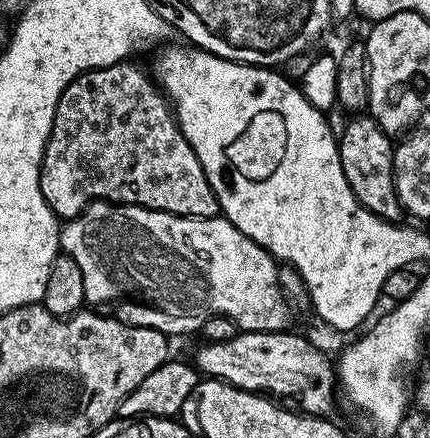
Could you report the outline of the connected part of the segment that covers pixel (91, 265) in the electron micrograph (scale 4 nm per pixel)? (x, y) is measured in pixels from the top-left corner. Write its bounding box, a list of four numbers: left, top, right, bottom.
[60,201,292,337]

